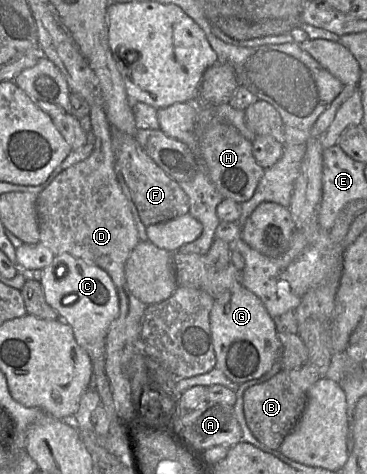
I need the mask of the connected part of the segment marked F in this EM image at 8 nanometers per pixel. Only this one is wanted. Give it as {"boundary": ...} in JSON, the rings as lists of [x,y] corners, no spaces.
{"boundary":[[[110,128],[115,154],[116,176],[121,173],[127,184],[142,223],[147,227],[189,213],[189,199],[180,184],[167,175],[141,148],[136,136]]]}

